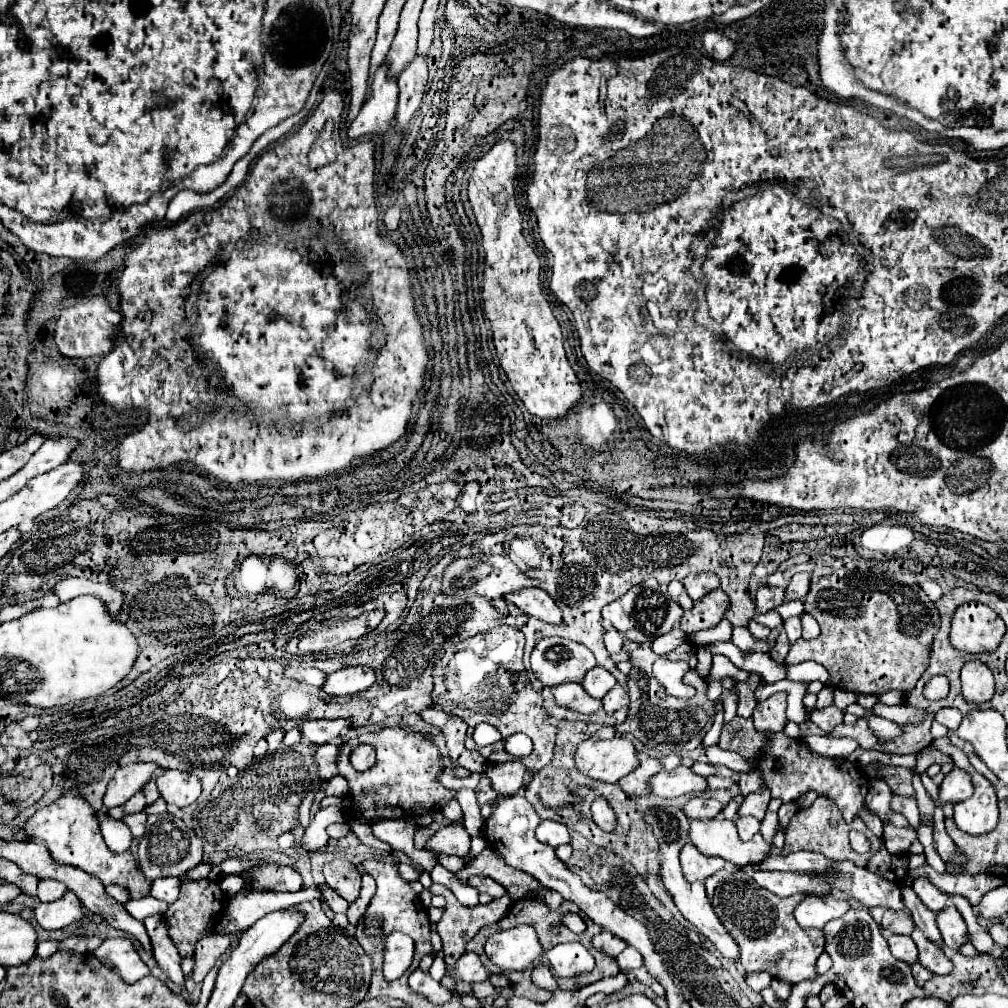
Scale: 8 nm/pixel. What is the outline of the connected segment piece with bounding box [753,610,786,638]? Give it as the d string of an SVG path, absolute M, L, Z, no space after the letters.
M769 610L769 612L765 612L765 614L757 614L753 620L755 620L755 622L759 622L759 624L764 624L764 626L770 629L778 629L779 637L786 638L783 620L781 616L779 616L779 612L777 612L777 610Z

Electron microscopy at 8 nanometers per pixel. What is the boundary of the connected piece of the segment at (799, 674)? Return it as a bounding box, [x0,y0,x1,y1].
[785,661,832,688]

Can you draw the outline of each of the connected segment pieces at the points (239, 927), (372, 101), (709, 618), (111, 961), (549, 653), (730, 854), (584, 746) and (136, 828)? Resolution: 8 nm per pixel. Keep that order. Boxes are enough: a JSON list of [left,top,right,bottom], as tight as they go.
[[215,887,322,934],[347,64,397,140],[681,588,729,636],[93,938,149,984],[531,636,595,686],[689,818,773,868],[575,738,639,782],[123,812,147,838]]

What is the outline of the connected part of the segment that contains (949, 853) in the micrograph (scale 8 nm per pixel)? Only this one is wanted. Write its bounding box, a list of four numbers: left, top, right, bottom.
[935,806,965,866]

